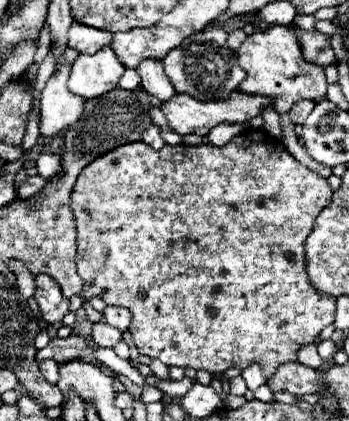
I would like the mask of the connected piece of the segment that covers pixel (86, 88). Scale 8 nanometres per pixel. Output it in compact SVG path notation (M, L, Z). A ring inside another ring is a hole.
M104 47L94 55L80 55L72 63L68 89L84 99L100 97L118 85L122 73L124 67L116 59L114 51Z

